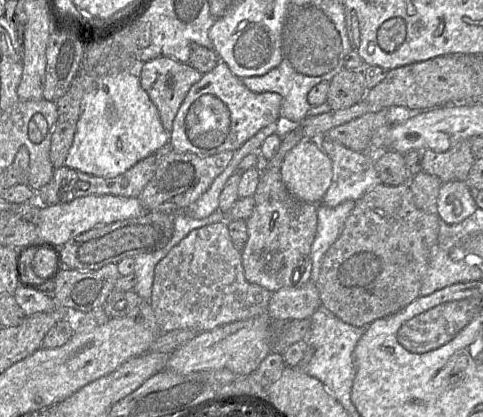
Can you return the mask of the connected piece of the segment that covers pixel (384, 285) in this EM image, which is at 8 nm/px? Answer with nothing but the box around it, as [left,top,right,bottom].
[315,182,439,327]

